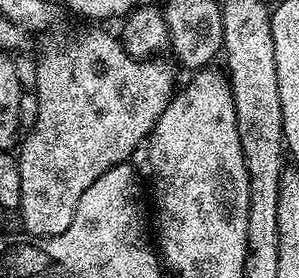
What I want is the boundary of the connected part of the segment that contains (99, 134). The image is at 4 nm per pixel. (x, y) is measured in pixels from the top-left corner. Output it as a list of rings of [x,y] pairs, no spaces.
[[[100,26],[89,28],[92,28],[89,32],[66,41],[61,48],[46,49],[36,60],[37,86],[34,93],[38,100],[38,118],[34,126],[27,129],[18,148],[22,170],[22,198],[18,215],[24,219],[22,228],[29,236],[62,234],[72,223],[82,194],[102,174],[125,163],[134,149],[147,141],[178,88],[176,76],[172,73],[173,65],[167,59],[131,56],[126,54],[113,33],[111,36],[103,32]]]

